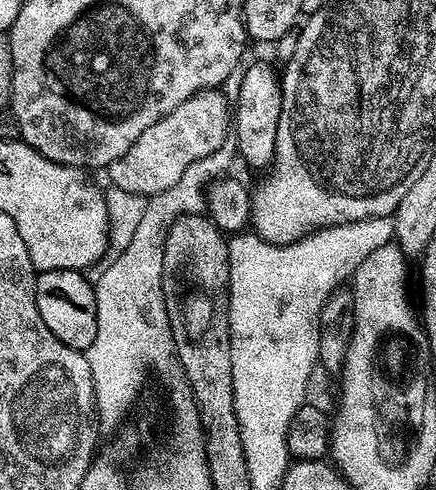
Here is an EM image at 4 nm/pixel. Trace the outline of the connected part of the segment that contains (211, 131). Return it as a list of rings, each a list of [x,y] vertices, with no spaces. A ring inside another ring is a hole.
[[[214,88],[199,92],[182,102],[182,106],[174,106],[166,118],[158,118],[154,126],[142,130],[142,134],[138,134],[138,142],[134,142],[122,158],[108,165],[106,175],[112,179],[109,180],[111,187],[147,197],[170,190],[170,186],[182,178],[190,162],[201,160],[223,147],[224,138],[230,134],[230,100],[228,102],[222,93]]]

